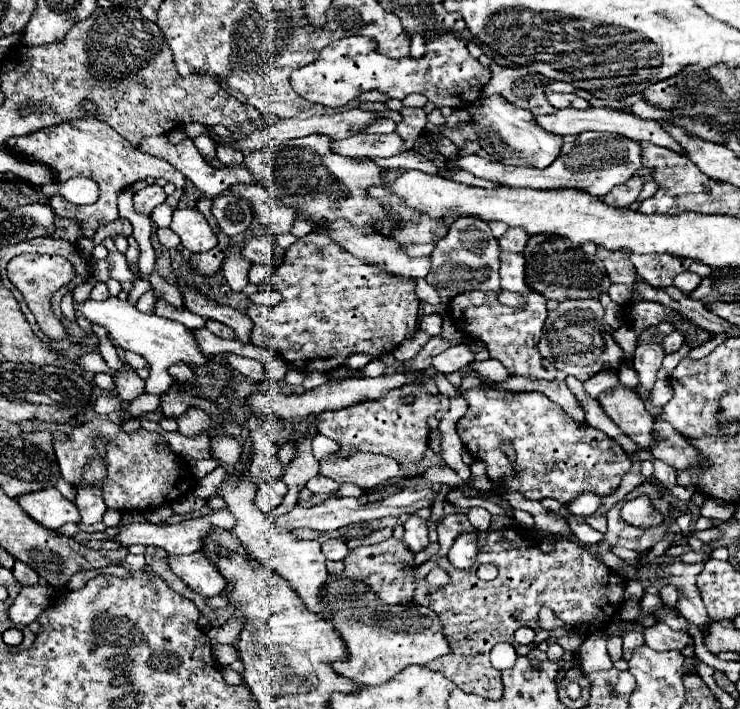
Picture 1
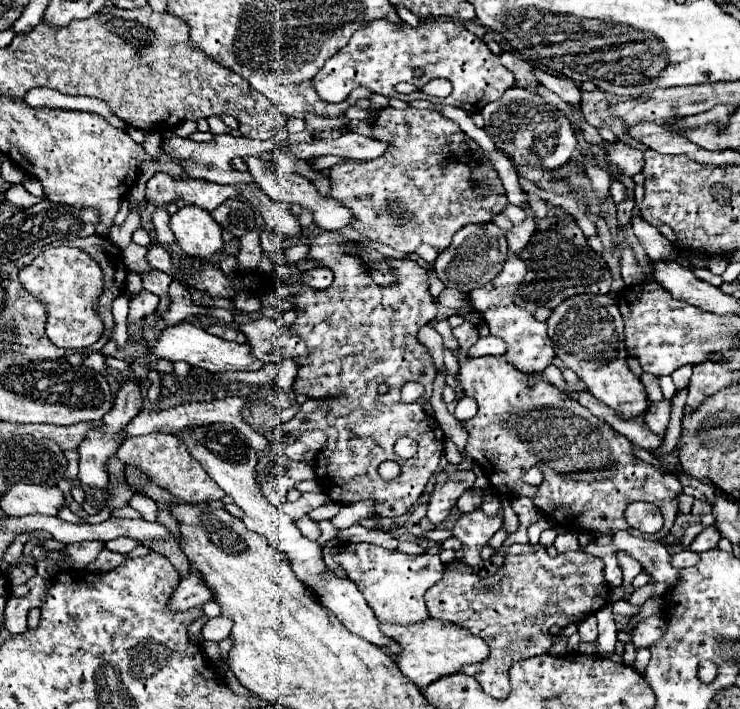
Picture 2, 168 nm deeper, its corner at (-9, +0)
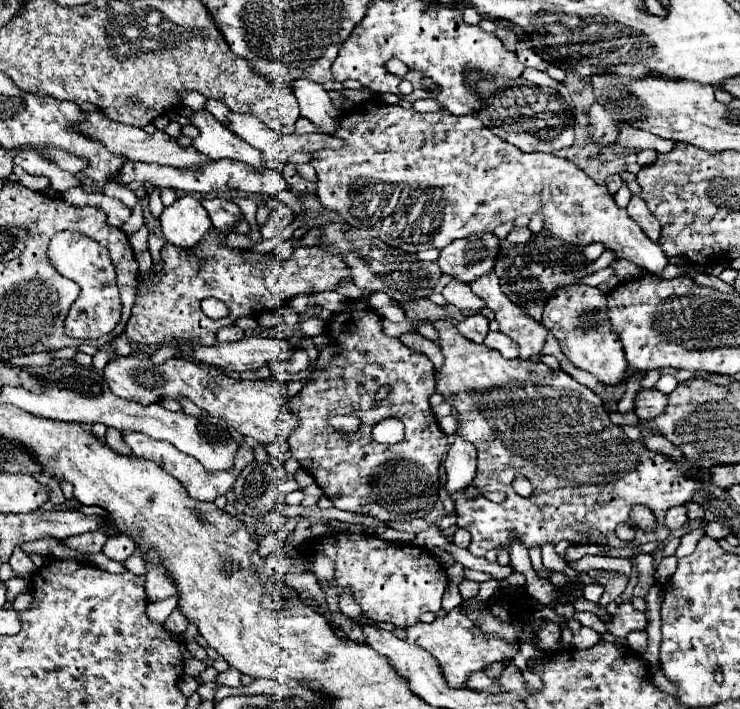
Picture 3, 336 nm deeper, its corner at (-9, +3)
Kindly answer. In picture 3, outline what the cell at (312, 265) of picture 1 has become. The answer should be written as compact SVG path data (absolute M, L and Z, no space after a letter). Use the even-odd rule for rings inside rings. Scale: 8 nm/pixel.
M350 301L346 311L332 315L326 333L334 345L320 351L316 369L312 373L314 379L308 381L304 389L290 401L292 411L300 419L300 427L290 437L292 457L300 463L302 469L314 475L318 487L334 503L336 509L356 515L370 515L378 521L410 521L416 517L426 517L438 501L440 463L448 451L448 439L438 427L438 421L428 403L430 395L436 393L432 361L426 355L402 345L396 337L386 337L382 333L382 317L372 309L366 309L364 301ZM380 387L390 387L390 401L374 403L374 395ZM330 415L356 415L362 419L362 425L356 433L340 435L330 427ZM390 417L396 417L404 423L404 439L396 445L374 443L372 425Z

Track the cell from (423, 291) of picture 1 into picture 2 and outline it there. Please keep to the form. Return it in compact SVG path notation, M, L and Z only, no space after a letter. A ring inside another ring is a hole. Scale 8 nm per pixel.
M446 288L436 300L438 300L442 306L454 308L454 310L462 310L462 308L468 308L468 306L470 306L468 294L460 292L460 290L452 290L452 288Z

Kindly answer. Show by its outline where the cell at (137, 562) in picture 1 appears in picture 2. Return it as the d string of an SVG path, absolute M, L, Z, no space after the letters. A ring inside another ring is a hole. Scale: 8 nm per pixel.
M102 550L100 554L98 554L98 558L94 560L94 562L90 562L88 564L88 570L90 572L110 572L110 570L114 570L116 566L120 566L122 562L126 562L128 560L128 556L126 554L114 554L114 552L110 552L110 550Z

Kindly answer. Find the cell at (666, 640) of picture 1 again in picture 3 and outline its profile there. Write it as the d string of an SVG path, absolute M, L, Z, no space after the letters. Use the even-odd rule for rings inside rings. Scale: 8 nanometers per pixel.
M624 601L618 605L612 621L606 621L606 629L616 635L616 637L626 637L630 631L636 631L636 629L646 629L646 615L636 611L632 601Z

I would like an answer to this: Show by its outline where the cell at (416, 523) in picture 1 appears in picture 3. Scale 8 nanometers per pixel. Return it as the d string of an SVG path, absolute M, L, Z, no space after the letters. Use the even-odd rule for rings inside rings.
M458 435L456 441L452 443L448 455L446 455L444 467L446 467L446 475L448 475L448 483L446 483L448 493L454 493L454 491L468 487L474 479L474 473L476 473L476 449L474 449L474 445L470 445L468 441L464 441Z

